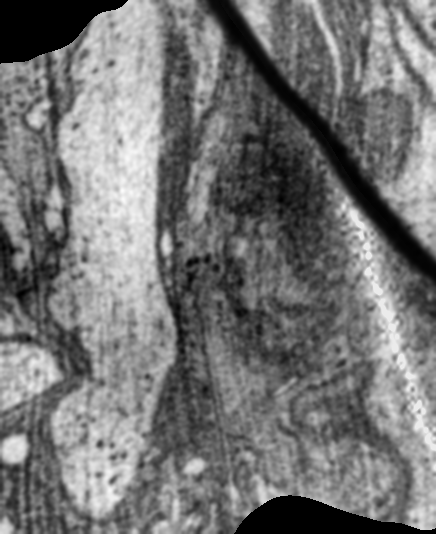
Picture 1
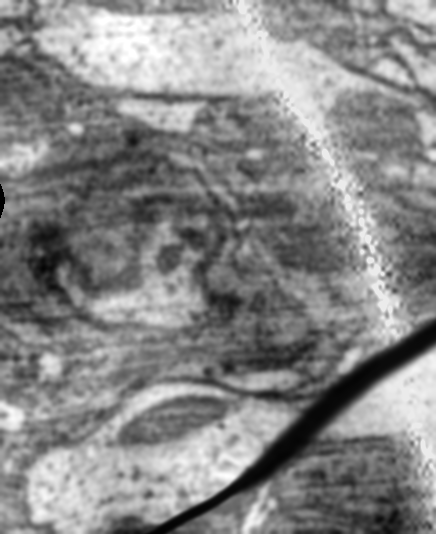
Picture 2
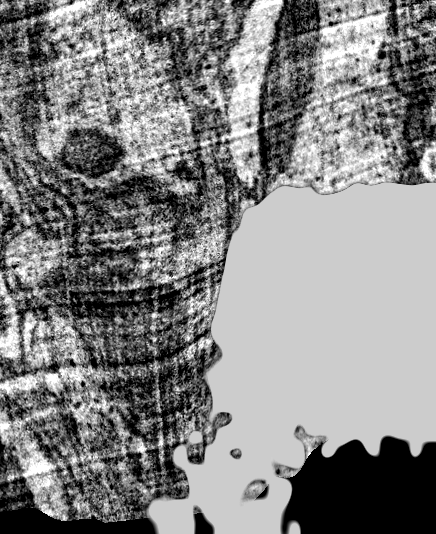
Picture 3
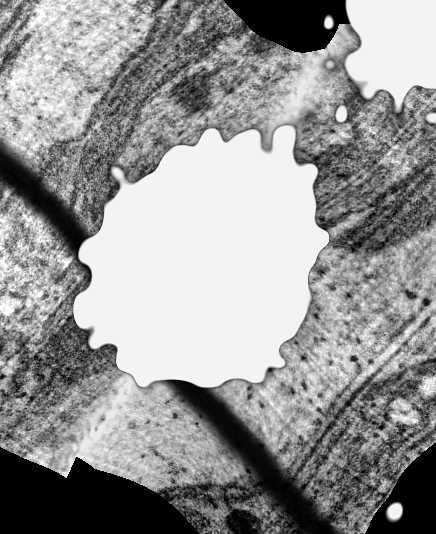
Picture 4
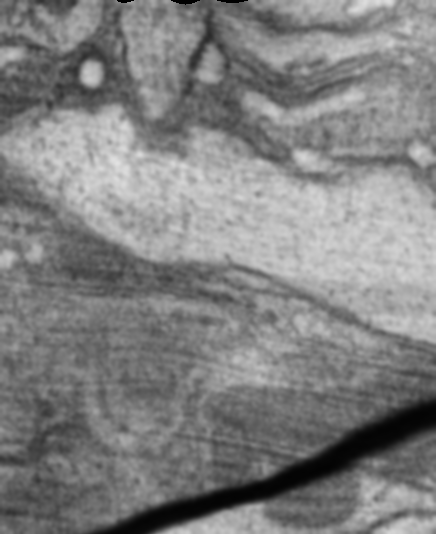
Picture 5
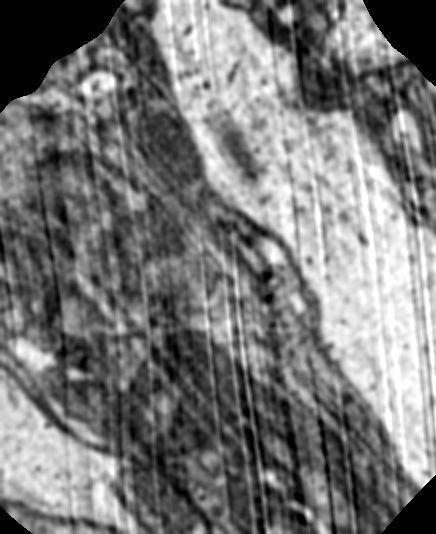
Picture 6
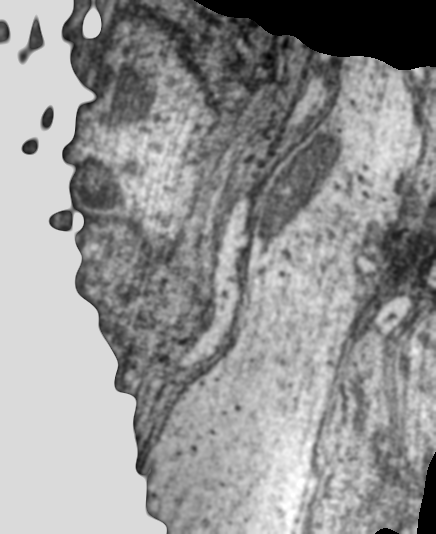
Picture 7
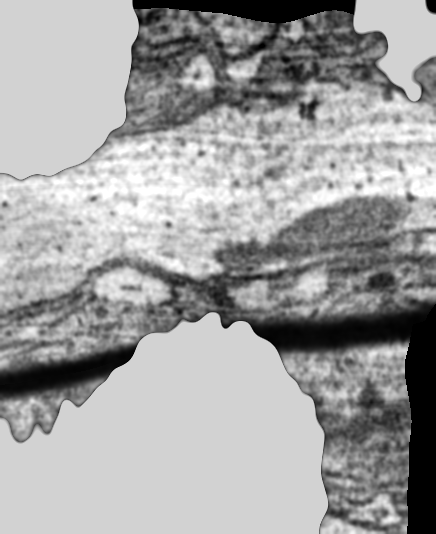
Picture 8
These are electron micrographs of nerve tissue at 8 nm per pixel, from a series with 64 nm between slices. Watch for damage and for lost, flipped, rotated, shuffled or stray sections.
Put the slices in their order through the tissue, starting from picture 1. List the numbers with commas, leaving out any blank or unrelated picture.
1, 5, 6, 2, 7, 3, 8, 4

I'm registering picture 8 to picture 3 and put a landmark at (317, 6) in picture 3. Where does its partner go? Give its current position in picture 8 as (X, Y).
(369, 202)

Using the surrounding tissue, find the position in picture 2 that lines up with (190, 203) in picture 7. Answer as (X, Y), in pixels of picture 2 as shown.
(189, 330)

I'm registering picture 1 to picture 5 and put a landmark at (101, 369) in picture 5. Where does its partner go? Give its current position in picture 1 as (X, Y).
(290, 392)

